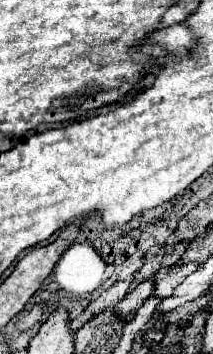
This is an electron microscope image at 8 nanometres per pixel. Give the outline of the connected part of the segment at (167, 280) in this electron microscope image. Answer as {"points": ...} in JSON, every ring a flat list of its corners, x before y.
{"points":[[187,263,187,265,171,265,171,267,161,267,155,275,157,283,155,283,155,295,165,299,171,297,175,287,193,271,197,271,197,263]]}

